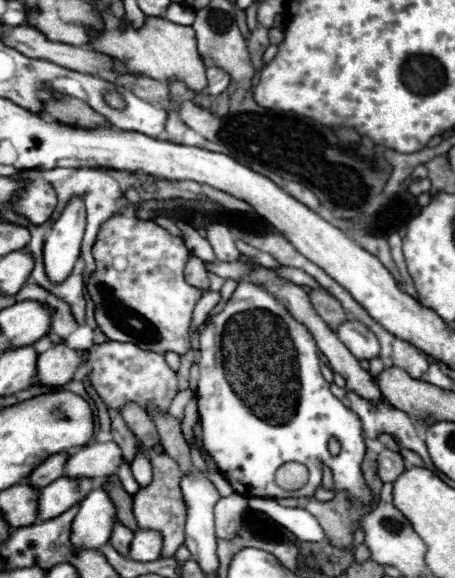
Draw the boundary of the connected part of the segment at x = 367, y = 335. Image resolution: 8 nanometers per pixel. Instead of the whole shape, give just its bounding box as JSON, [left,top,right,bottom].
[337,320,379,360]

